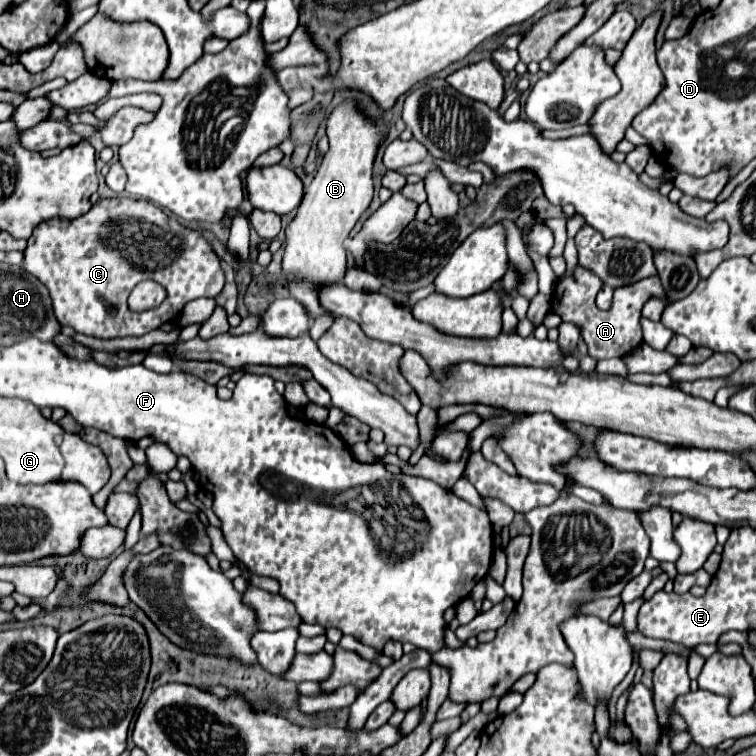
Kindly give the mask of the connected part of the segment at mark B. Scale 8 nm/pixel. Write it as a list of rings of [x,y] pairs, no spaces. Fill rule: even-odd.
[[[342,103],[332,111],[326,133],[330,151],[324,155],[314,181],[306,189],[296,217],[286,227],[286,251],[282,259],[282,273],[288,277],[290,295],[302,303],[312,319],[318,319],[320,315],[332,317],[320,303],[320,289],[328,283],[344,281],[348,271],[344,241],[372,201],[372,163],[378,145],[386,137],[384,125],[364,119],[352,103]]]

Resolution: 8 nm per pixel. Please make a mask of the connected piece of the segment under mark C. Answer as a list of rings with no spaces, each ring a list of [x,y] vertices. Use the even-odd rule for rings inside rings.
[[[118,195],[114,199],[100,199],[92,209],[78,217],[78,219],[50,219],[40,225],[36,225],[32,237],[28,239],[28,247],[24,251],[24,269],[32,275],[36,275],[44,285],[48,287],[54,303],[56,319],[76,329],[78,333],[110,339],[110,337],[128,337],[128,335],[144,335],[162,323],[174,321],[182,307],[198,297],[216,297],[224,287],[224,273],[220,267],[218,255],[212,251],[212,247],[206,243],[206,239],[188,227],[182,227],[178,221],[170,219],[160,207]],[[144,279],[152,279],[166,287],[168,297],[160,307],[132,313],[128,309],[128,295]],[[106,301],[114,303],[118,307],[116,317],[110,317],[106,311]]]

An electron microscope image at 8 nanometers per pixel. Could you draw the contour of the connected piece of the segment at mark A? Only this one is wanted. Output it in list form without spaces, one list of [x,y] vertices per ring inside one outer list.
[[[576,265],[574,273],[568,277],[562,277],[554,289],[552,297],[552,309],[562,317],[562,321],[574,321],[582,329],[582,339],[588,347],[588,355],[594,359],[612,359],[628,355],[632,349],[643,343],[643,333],[640,325],[641,311],[644,303],[650,297],[664,297],[664,289],[660,285],[658,277],[646,277],[626,287],[616,287],[612,297],[612,307],[608,311],[598,309],[596,296],[602,288],[602,281],[598,275],[582,265]]]

